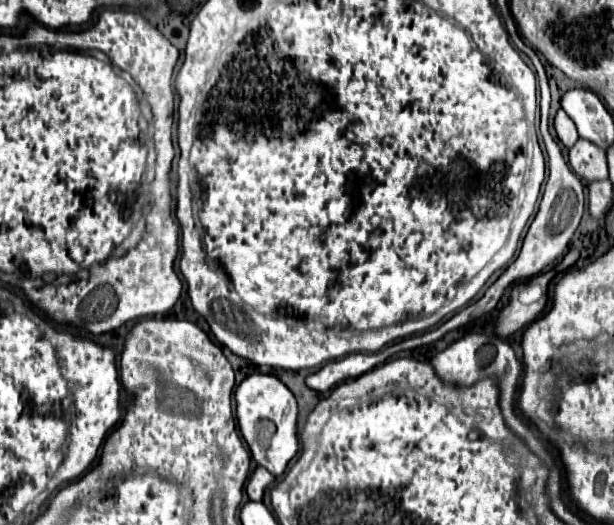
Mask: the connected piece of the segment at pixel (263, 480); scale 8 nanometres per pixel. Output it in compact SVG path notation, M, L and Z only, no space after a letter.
M256 467L250 477L248 477L248 485L246 485L246 493L250 497L250 501L262 501L262 493L264 489L274 481L274 475L268 473L268 469L264 467Z

